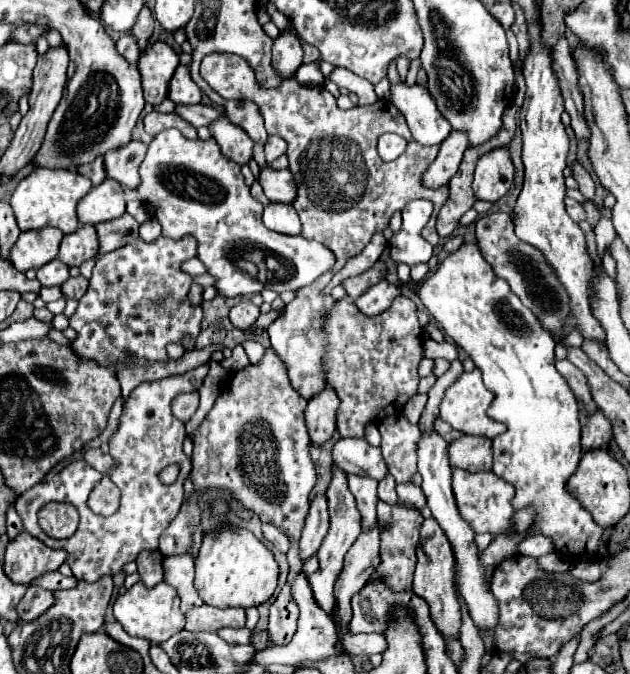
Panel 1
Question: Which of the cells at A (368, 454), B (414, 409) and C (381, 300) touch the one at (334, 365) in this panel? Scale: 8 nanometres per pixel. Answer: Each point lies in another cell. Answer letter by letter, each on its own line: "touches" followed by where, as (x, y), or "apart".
A: touches (352, 436)
B: touches (407, 401)
C: touches (379, 313)

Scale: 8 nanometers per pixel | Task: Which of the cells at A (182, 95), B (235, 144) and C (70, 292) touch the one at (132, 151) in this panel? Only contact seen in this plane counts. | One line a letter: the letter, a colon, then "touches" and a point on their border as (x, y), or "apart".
A: apart
B: apart
C: apart

